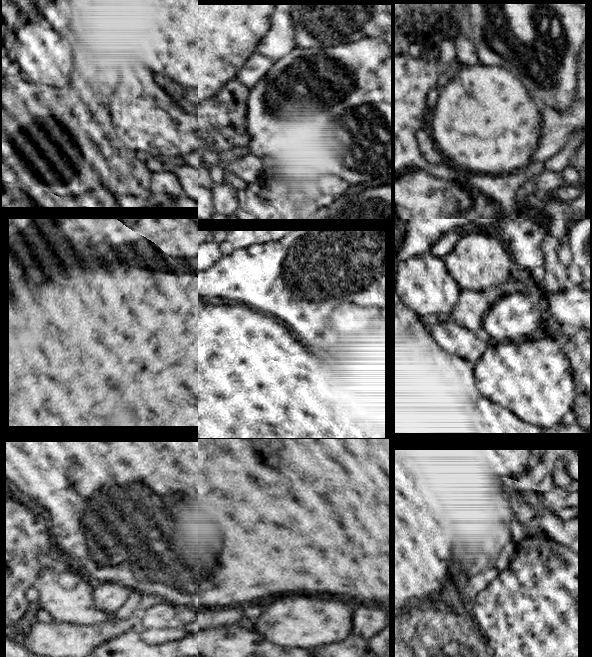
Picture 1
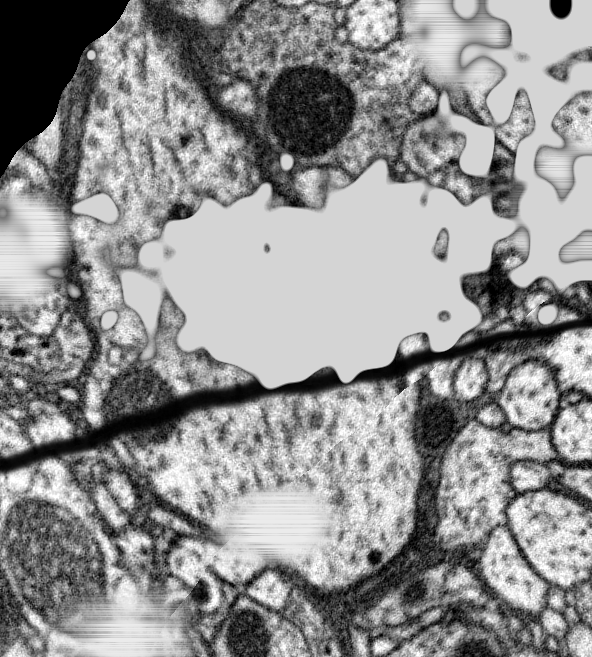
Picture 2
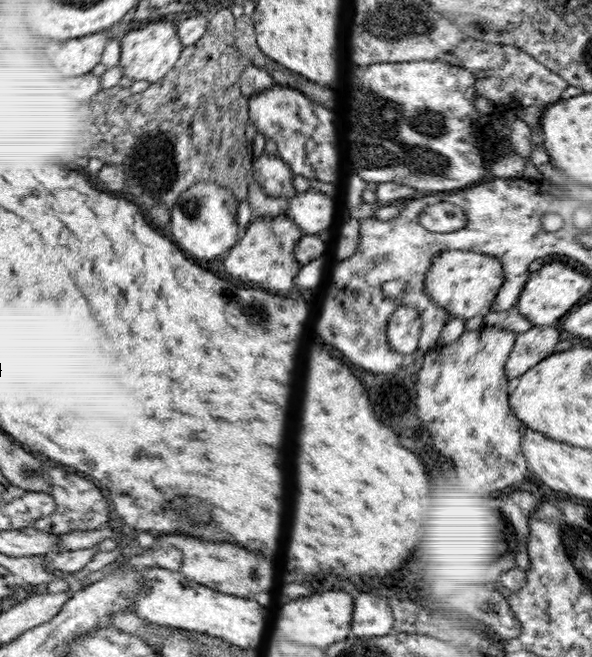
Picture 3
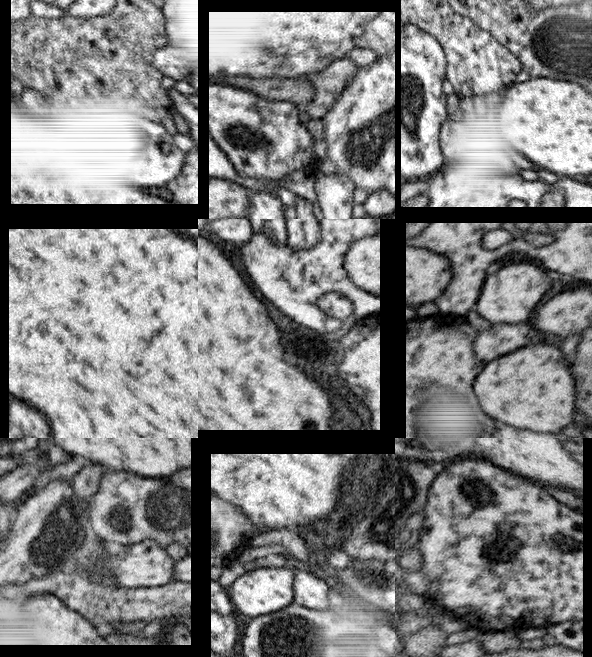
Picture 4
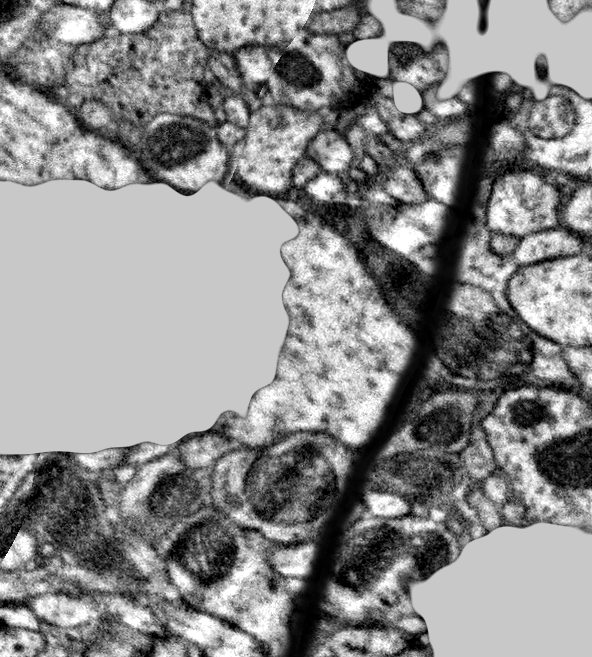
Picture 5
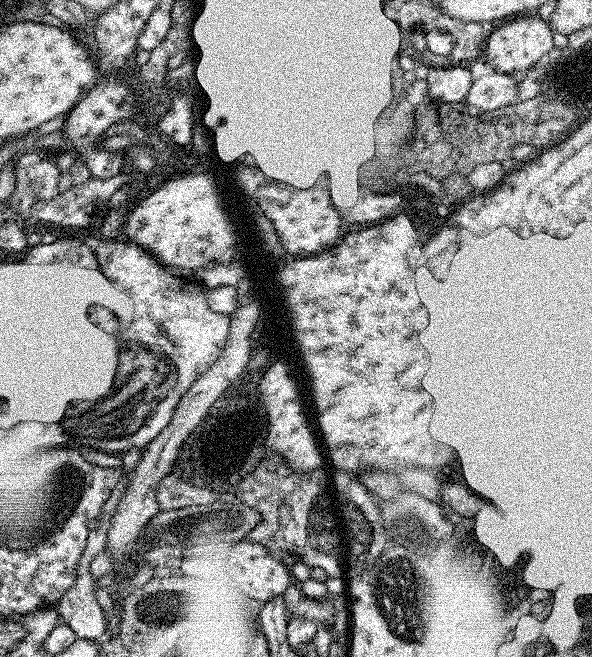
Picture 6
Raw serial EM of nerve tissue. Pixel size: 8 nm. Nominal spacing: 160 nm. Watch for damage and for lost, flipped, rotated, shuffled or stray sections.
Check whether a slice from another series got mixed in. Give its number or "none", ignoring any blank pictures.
none

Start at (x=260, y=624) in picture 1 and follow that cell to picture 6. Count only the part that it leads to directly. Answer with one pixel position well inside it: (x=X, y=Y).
(x=258, y=573)

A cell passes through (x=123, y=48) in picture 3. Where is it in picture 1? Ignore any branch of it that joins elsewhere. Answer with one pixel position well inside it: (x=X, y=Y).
(x=47, y=57)

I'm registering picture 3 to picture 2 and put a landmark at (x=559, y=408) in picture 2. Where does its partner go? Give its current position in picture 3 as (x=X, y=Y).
(x=519, y=280)

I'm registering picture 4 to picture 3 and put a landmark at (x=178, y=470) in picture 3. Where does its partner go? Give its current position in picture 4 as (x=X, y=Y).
(x=104, y=423)

